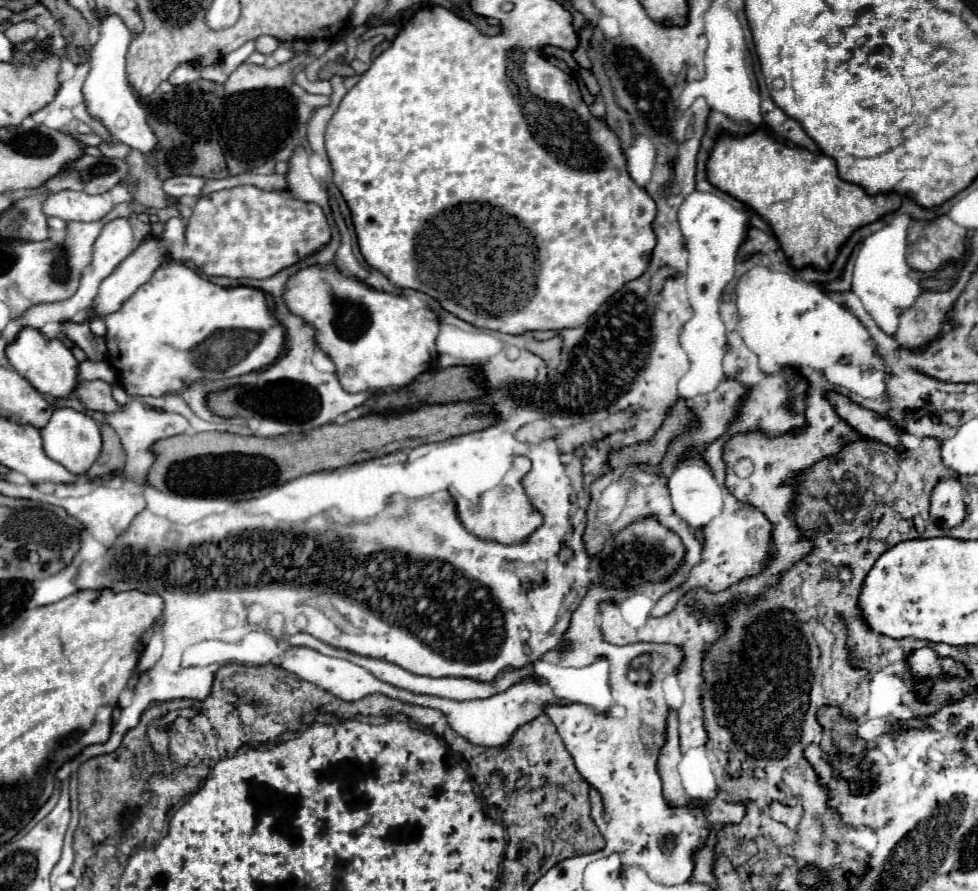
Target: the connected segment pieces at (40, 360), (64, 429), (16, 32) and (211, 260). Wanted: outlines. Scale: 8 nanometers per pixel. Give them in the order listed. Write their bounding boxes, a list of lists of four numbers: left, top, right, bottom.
[[7,329,79,397],[41,409,101,475],[5,21,39,45],[185,187,331,279]]

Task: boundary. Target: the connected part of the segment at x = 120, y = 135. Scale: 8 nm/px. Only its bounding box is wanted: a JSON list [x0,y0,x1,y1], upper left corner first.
[83,15,157,153]

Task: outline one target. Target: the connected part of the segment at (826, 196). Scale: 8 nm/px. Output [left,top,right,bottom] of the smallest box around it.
[707,131,901,271]

